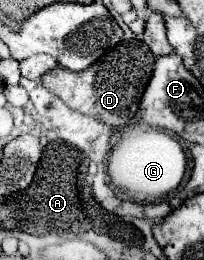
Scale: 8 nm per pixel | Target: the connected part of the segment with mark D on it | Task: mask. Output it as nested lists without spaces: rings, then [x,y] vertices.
[[[134,39],[120,43],[110,53],[106,53],[102,59],[98,59],[94,65],[80,73],[72,73],[62,67],[52,69],[42,75],[42,85],[54,95],[58,95],[72,109],[96,117],[98,121],[110,127],[122,127],[126,125],[130,115],[138,111],[140,95],[150,79],[152,67],[154,67],[152,51],[144,43]]]

